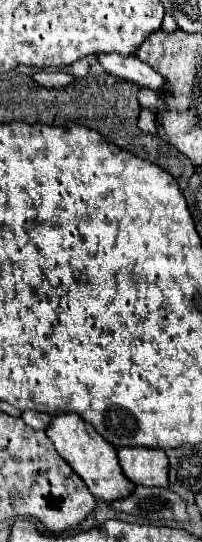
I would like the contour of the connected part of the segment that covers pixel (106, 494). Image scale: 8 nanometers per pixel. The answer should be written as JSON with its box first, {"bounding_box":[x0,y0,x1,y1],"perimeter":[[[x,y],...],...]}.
{"bounding_box":[46,413,136,503],"perimeter":[[[62,413],[58,417],[52,417],[52,423],[46,429],[46,435],[54,443],[60,457],[64,457],[66,463],[72,467],[72,471],[78,473],[78,477],[82,477],[82,481],[88,485],[90,493],[96,499],[112,503],[116,499],[122,499],[122,497],[128,497],[134,493],[136,485],[122,473],[122,467],[116,457],[116,449],[108,441],[104,441],[94,431],[94,427],[86,425],[78,415]]]}

